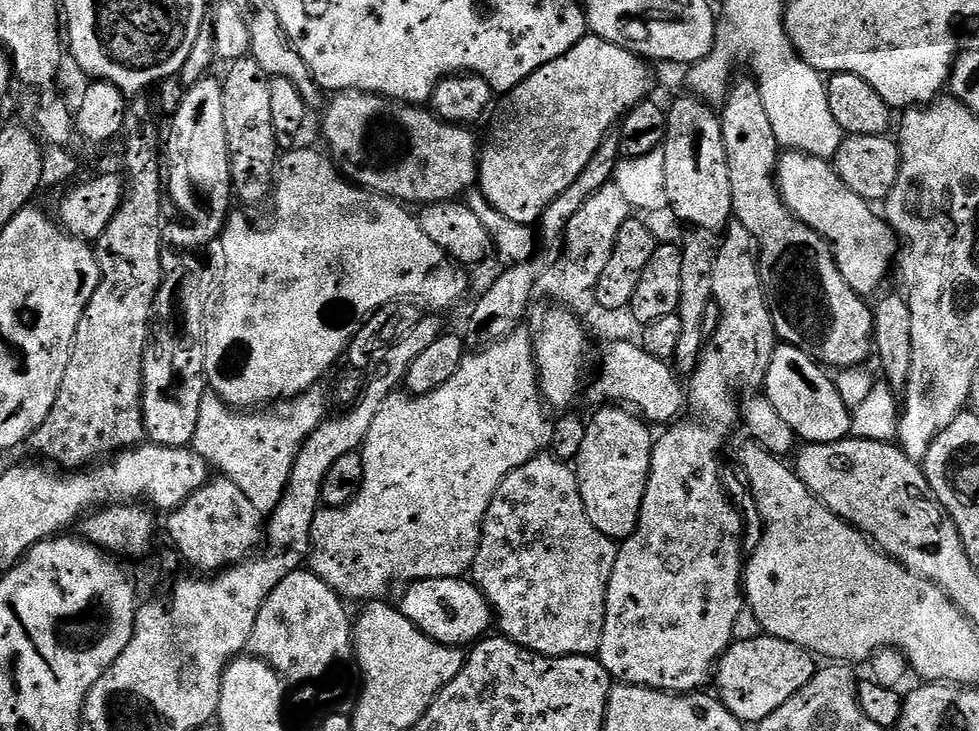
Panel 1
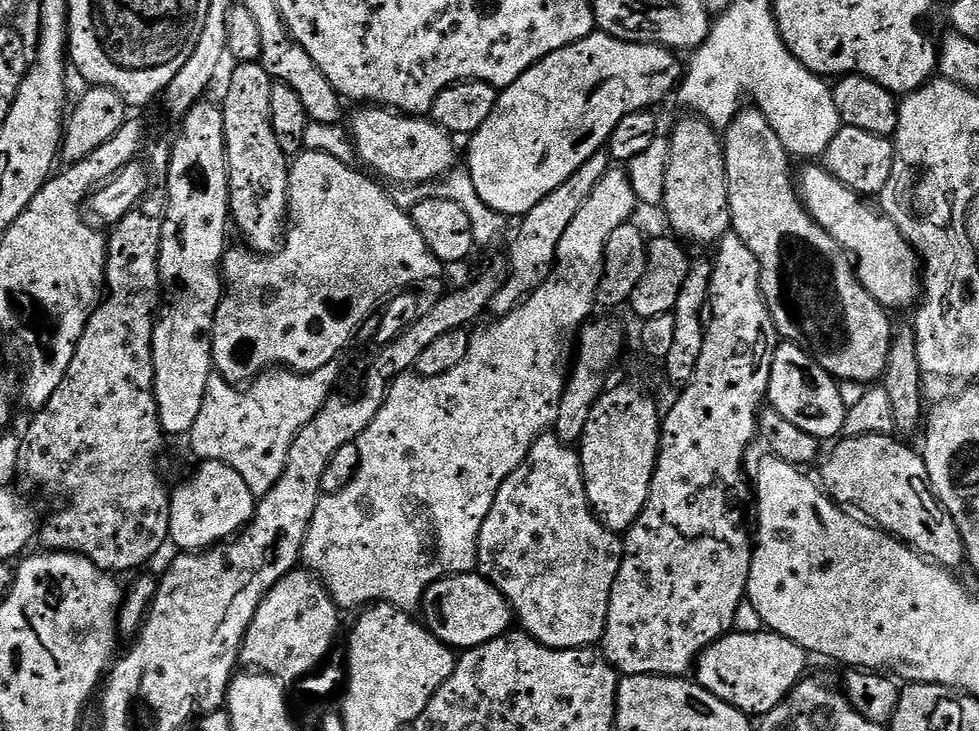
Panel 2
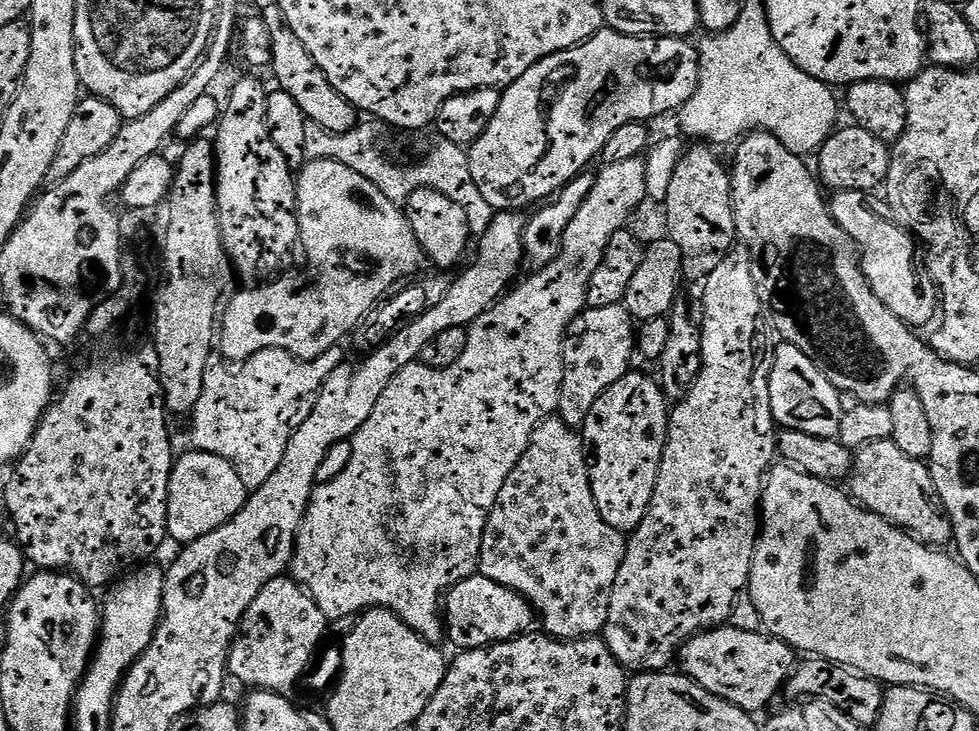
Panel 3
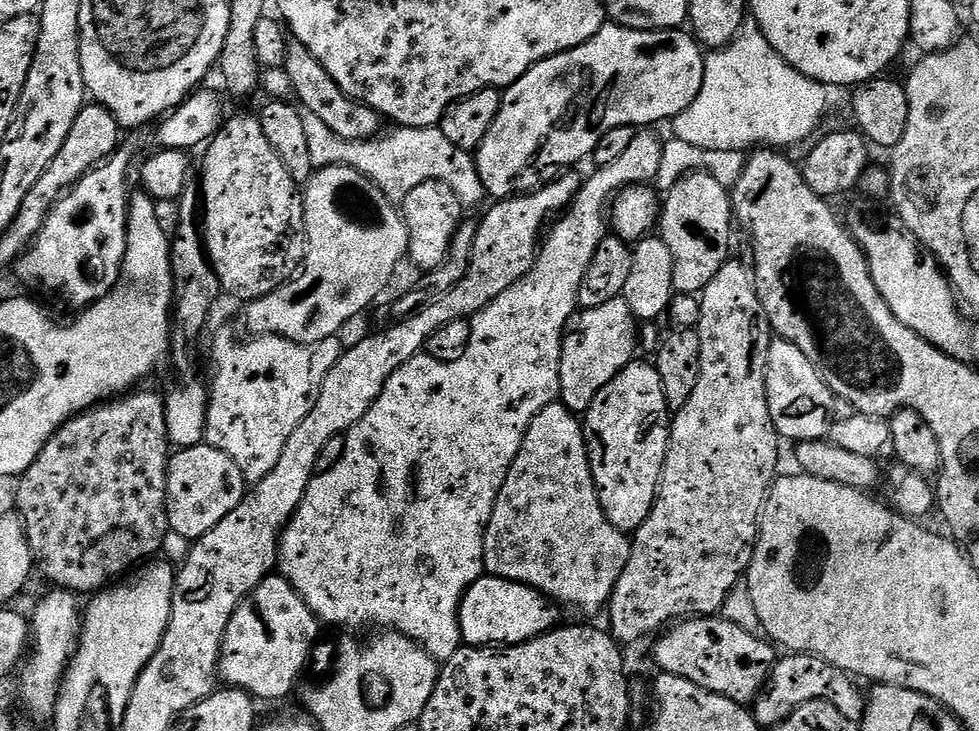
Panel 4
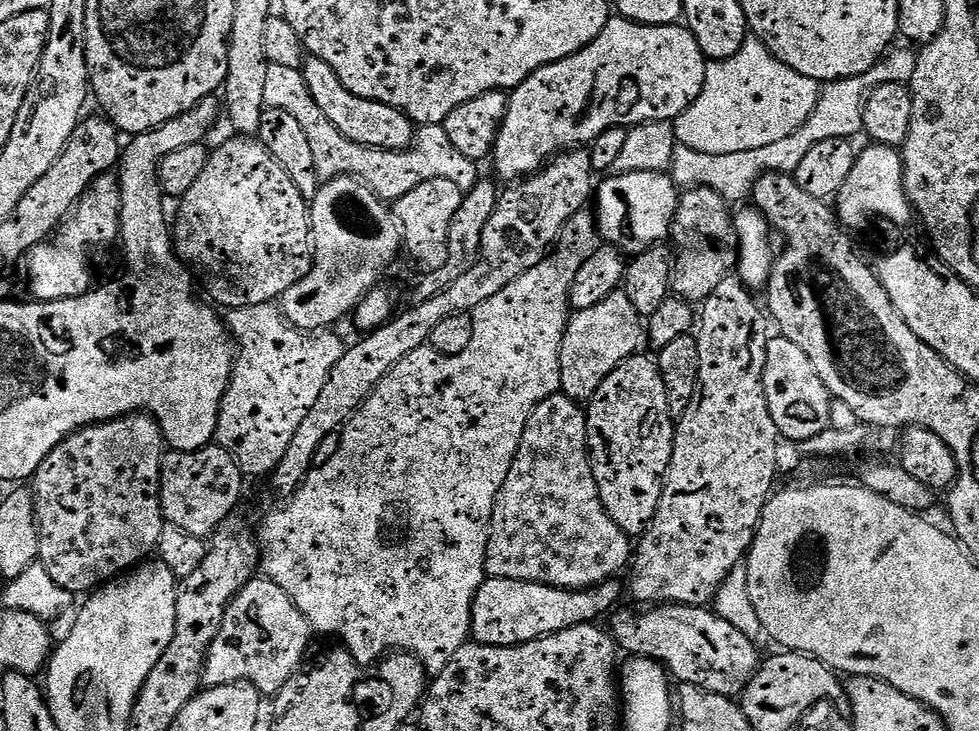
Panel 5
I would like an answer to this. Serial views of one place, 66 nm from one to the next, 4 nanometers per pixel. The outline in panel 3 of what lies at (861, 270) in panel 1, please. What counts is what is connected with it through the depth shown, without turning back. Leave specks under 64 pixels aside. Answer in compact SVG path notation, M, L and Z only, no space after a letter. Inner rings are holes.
M838 192L831 197L830 207L834 222L850 234L860 254L860 265L878 298L887 308L909 326L928 324L937 319L941 307L938 289L932 275L916 265L918 241L907 228L895 219L883 220L876 212L864 205L865 193ZM921 272L921 276L920 276Z

